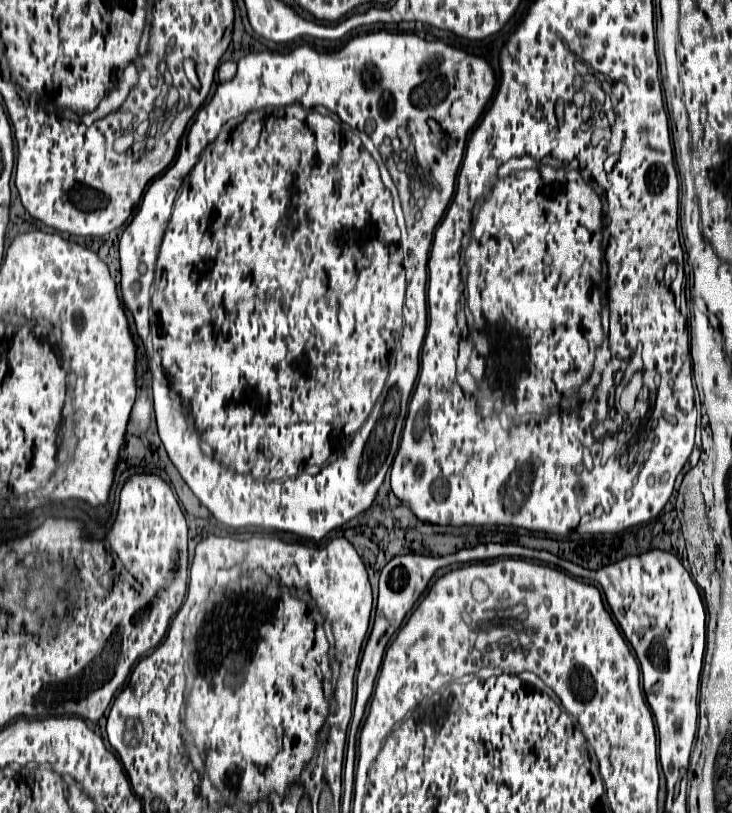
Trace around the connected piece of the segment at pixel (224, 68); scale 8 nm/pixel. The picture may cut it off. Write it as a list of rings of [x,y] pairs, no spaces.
[[[223,62],[223,64],[219,66],[219,72],[217,72],[219,82],[231,80],[231,78],[235,76],[235,72],[237,72],[237,64],[235,64],[235,62]]]

